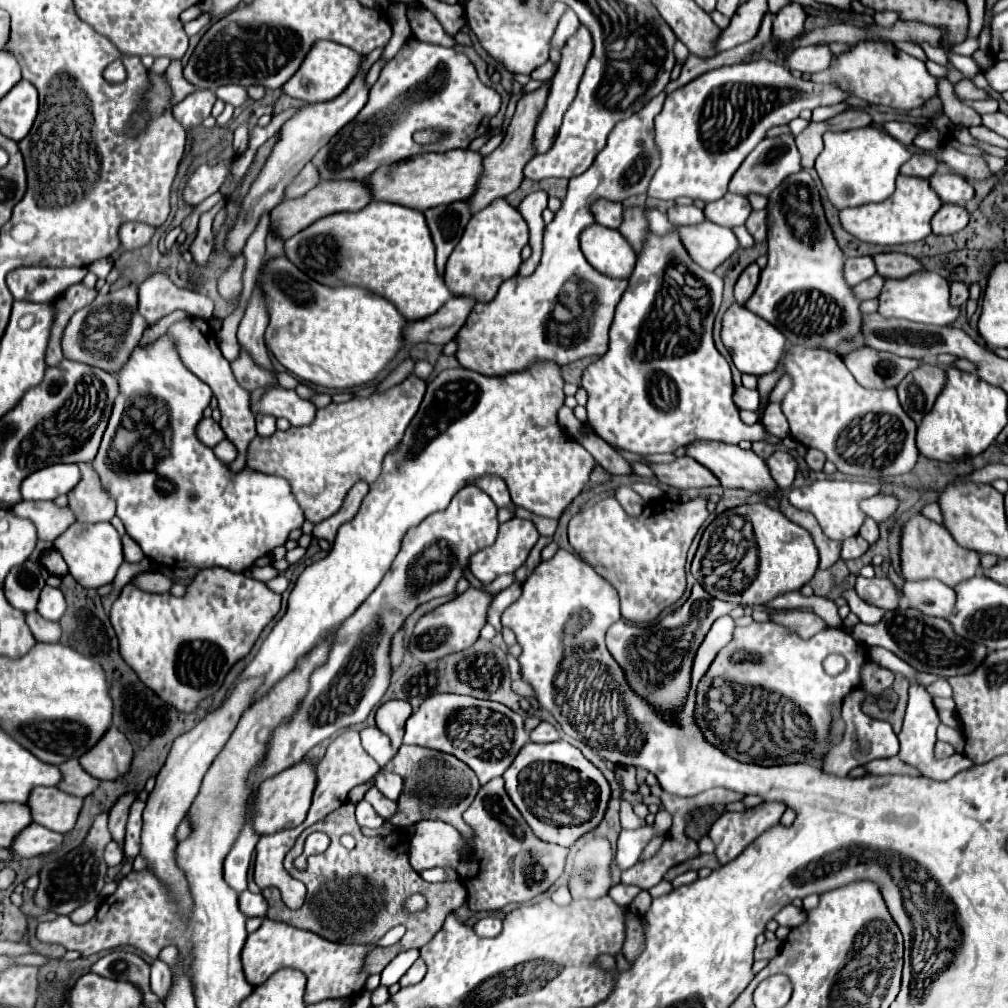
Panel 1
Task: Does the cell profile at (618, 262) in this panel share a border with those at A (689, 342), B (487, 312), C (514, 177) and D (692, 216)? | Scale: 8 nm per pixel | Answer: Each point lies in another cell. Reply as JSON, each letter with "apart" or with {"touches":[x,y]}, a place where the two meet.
{"A":{"touches":[634,266]},"B":{"touches":[590,263]},"C":"apart","D":"apart"}

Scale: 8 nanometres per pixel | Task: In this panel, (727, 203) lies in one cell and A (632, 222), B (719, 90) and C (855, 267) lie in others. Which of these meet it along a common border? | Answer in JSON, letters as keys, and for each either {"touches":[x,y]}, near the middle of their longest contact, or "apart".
{"A":"apart","B":{"touches":[717,199]},"C":"apart"}

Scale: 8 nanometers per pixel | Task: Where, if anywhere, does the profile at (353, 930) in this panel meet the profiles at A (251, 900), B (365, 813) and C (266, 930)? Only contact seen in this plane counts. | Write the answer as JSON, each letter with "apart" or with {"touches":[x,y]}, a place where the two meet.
{"A":{"touches":[267,903]},"B":{"touches":[356,818]},"C":{"touches":[325,939]}}

